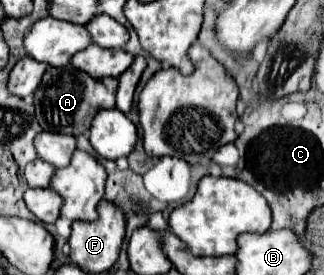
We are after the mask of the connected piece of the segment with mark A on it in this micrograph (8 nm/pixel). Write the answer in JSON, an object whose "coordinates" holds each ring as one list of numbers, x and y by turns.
{"coordinates":[[72,65,52,67,44,73,42,83,38,85,38,89,34,93,38,123,44,131,66,133,66,135,78,137,90,129,90,121,98,111,114,109,116,89,118,89,118,79,114,79,114,77,94,79,88,73,74,69]]}

